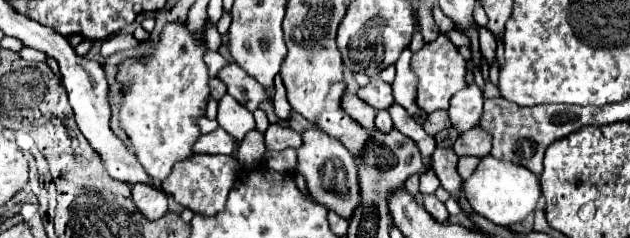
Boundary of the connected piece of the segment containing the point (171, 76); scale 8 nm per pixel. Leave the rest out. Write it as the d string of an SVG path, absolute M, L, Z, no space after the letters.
M168 22L162 28L160 40L156 42L154 50L144 58L126 58L118 64L116 82L122 86L122 102L120 102L120 126L128 134L132 148L136 152L138 162L150 174L154 182L166 180L172 172L172 166L180 160L194 156L192 146L202 136L198 128L198 120L206 116L206 104L210 98L208 86L208 68L204 62L204 54L208 52L206 46L206 24L198 32L190 32L186 22Z

